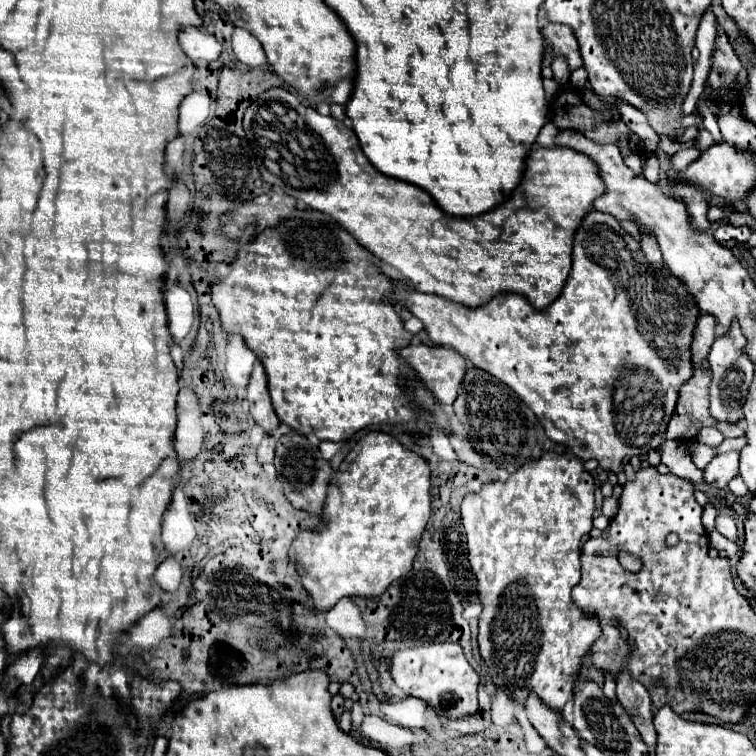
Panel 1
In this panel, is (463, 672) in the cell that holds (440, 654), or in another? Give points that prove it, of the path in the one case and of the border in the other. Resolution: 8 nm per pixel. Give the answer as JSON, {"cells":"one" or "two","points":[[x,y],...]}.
{"cells":"one","points":[[449,667]]}

